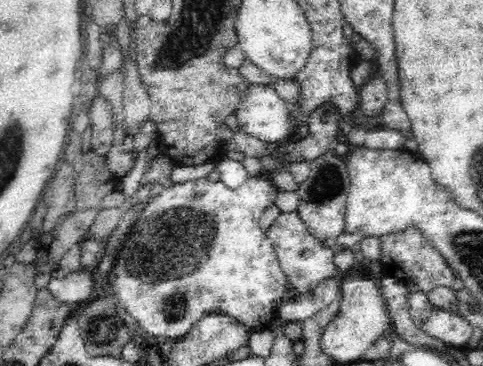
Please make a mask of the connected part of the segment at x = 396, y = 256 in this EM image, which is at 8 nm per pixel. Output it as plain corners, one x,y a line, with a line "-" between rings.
408,228
396,234
388,234
384,238
378,238
382,244
382,254
380,254
380,264
384,268
384,276
394,276
402,282
416,282
418,292
430,292
432,288
446,286
452,288
452,280
456,280
456,270
448,266
446,258
434,250
430,242
424,240
418,228

